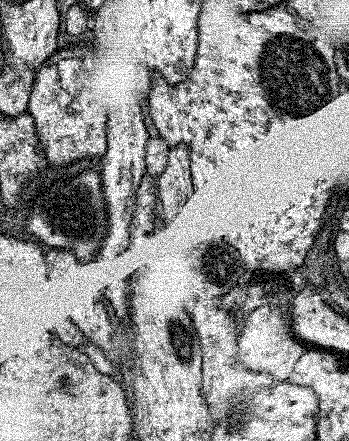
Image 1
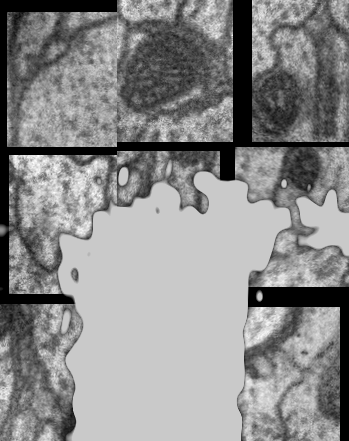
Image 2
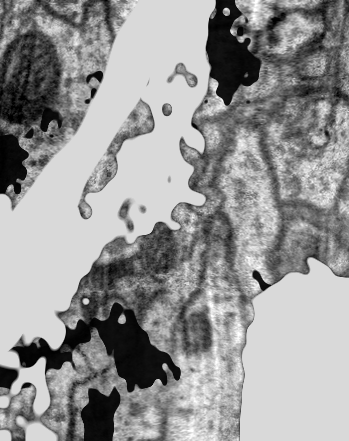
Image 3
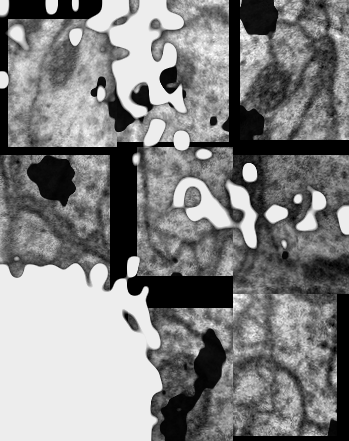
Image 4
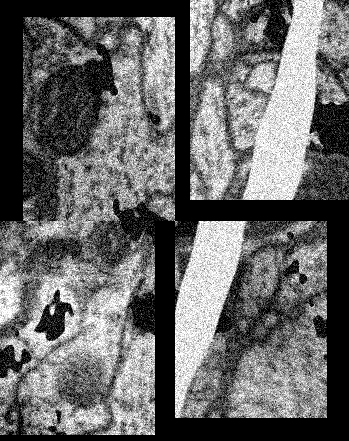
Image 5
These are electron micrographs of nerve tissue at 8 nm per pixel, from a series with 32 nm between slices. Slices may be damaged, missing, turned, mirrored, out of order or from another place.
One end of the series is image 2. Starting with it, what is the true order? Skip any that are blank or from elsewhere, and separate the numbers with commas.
2, 5, 1, 3, 4

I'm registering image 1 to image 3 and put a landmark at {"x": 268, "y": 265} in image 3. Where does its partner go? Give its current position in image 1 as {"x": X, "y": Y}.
{"x": 103, "y": 233}

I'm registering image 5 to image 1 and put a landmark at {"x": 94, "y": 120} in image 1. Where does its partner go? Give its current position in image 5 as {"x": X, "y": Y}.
{"x": 243, "y": 122}

